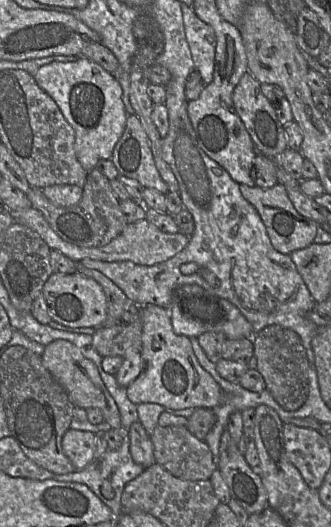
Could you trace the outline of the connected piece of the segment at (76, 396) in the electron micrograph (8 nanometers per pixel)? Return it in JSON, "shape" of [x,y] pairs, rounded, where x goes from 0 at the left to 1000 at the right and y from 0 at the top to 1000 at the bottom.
{"shape":[[[169,645],[136,657],[124,681],[130,694],[190,734],[227,772],[299,776],[311,787],[314,801],[329,805],[335,814],[366,812],[356,772],[317,734],[290,693],[257,679],[227,655],[199,645]]]}

